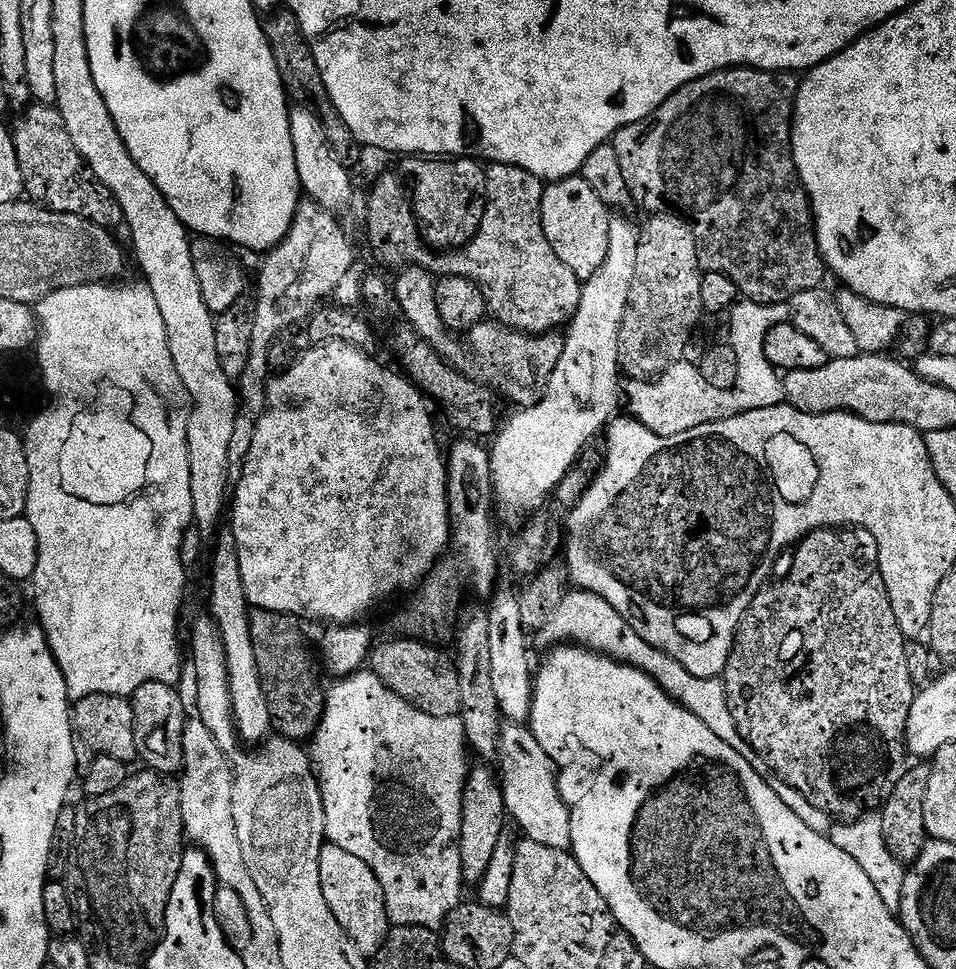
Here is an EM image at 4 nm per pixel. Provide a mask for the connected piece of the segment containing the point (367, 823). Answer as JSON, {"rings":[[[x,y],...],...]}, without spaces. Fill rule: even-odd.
{"rings":[[[361,670],[335,681],[333,688],[329,687],[324,701],[324,714],[316,734],[310,741],[310,759],[316,769],[316,778],[320,781],[320,793],[326,814],[324,834],[329,844],[342,846],[342,850],[362,858],[366,866],[374,870],[384,895],[384,909],[388,911],[388,923],[392,926],[422,926],[433,930],[439,929],[448,919],[451,912],[456,911],[461,903],[462,870],[460,869],[460,831],[462,830],[462,794],[468,781],[470,749],[464,738],[464,727],[459,716],[450,718],[434,718],[430,714],[422,714],[410,702],[398,698],[394,690],[390,690],[375,676],[371,670]]]}

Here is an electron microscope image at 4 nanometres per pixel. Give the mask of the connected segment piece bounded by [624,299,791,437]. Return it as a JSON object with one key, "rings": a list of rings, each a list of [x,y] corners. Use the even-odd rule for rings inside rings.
{"rings":[[[741,299],[728,314],[729,339],[740,349],[741,367],[735,385],[719,390],[702,377],[699,367],[690,360],[676,363],[653,381],[631,380],[624,386],[625,399],[630,402],[629,412],[640,424],[663,437],[686,433],[698,426],[710,425],[726,418],[741,416],[750,410],[769,408],[785,401],[781,373],[769,362],[765,354],[766,334],[773,326],[785,324],[791,319],[788,304],[764,304]]]}

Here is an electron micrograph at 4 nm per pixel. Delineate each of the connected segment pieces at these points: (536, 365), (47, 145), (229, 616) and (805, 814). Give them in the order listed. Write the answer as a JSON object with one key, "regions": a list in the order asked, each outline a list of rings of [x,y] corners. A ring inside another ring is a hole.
{"regions":[[[[485,318],[466,334],[466,348],[470,360],[481,372],[479,375],[501,397],[504,395],[506,399],[513,400],[520,408],[529,408],[548,389],[550,374],[554,374],[554,366],[558,366],[558,358],[562,358],[564,336],[559,331],[539,334],[516,332],[491,318]]],[[[37,103],[28,110],[11,129],[27,199],[55,212],[78,214],[78,218],[86,218],[109,230],[121,227],[124,215],[122,206],[118,206],[118,198],[102,186],[98,174],[94,174],[82,154],[78,154],[78,146],[74,146],[74,138],[70,138],[70,130],[66,130],[66,122],[62,122],[59,110],[50,104]]],[[[231,527],[219,529],[215,537],[216,549],[212,552],[212,589],[208,592],[210,617],[218,626],[222,646],[226,654],[232,718],[236,722],[236,735],[245,745],[256,746],[269,739],[273,731],[272,715],[266,706],[266,694],[262,694],[262,682],[258,678],[258,662],[254,662],[254,642],[250,642],[250,605],[246,598],[246,586],[242,586],[242,566],[238,566],[238,550]]],[[[771,779],[769,784],[775,793],[782,798],[782,802],[785,802],[786,806],[789,806],[790,810],[793,810],[794,814],[802,822],[805,822],[806,826],[810,827],[810,830],[824,835],[830,834],[834,846],[838,846],[838,850],[846,850],[846,854],[850,854],[850,858],[854,858],[854,862],[858,862],[858,866],[862,866],[866,878],[870,878],[870,882],[874,882],[874,890],[878,890],[882,902],[886,902],[886,906],[893,914],[899,913],[906,868],[898,858],[894,858],[894,854],[890,854],[890,846],[886,846],[882,834],[882,822],[879,815],[869,814],[863,816],[860,820],[834,823],[832,817],[826,814],[825,811],[811,805],[798,790],[794,790],[793,787],[782,782],[781,779]],[[831,828],[832,832],[830,831]]]]}

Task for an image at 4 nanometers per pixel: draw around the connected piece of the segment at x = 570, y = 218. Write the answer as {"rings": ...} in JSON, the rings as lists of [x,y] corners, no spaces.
{"rings":[[[578,174],[564,180],[551,181],[544,189],[541,210],[542,226],[557,258],[570,266],[570,270],[574,270],[581,282],[598,274],[610,250],[610,222],[613,213],[602,202],[602,198],[594,194],[590,182]]]}

